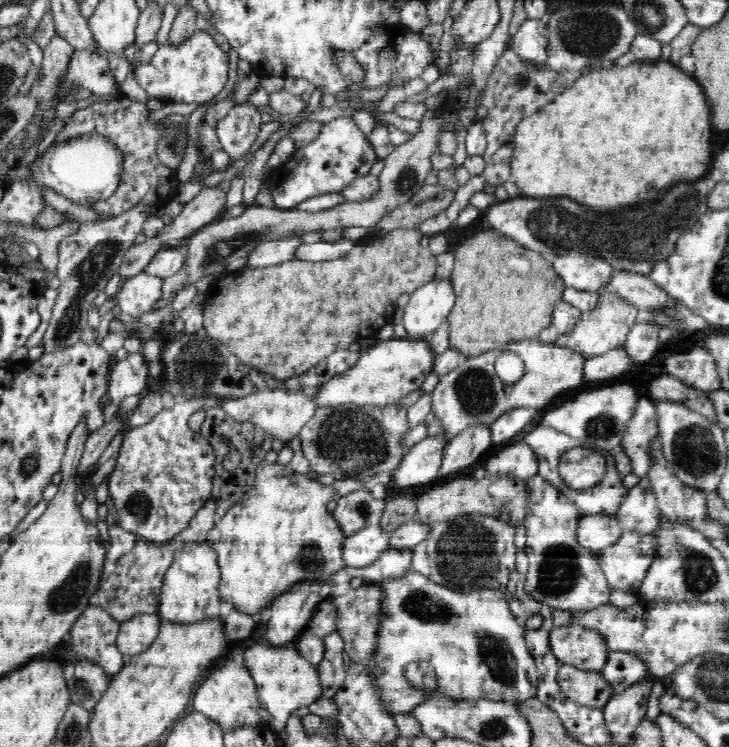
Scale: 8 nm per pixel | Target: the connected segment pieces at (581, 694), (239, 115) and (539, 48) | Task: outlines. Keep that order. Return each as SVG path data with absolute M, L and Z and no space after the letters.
M561 664L557 679L566 698L583 707L602 709L615 694L601 671L587 671Z
M250 103L235 104L229 113L217 122L216 135L233 162L250 150L260 131L261 122L259 108Z
M526 19L516 32L511 49L524 62L532 62L535 63L535 66L547 67L549 43L547 33L547 22L544 19Z

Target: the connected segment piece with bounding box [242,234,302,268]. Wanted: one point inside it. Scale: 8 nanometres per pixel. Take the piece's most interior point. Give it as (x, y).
(270, 253)

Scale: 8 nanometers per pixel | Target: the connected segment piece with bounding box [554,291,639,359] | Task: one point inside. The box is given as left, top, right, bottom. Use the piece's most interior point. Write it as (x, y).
(605, 327)

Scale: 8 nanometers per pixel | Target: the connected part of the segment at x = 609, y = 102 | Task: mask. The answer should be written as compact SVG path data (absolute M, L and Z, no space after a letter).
M668 61L637 62L616 67L589 69L536 114L516 126L511 156L511 179L518 192L528 198L564 196L590 210L612 210L628 204L648 202L676 182L694 182L711 169L710 110L702 88Z

